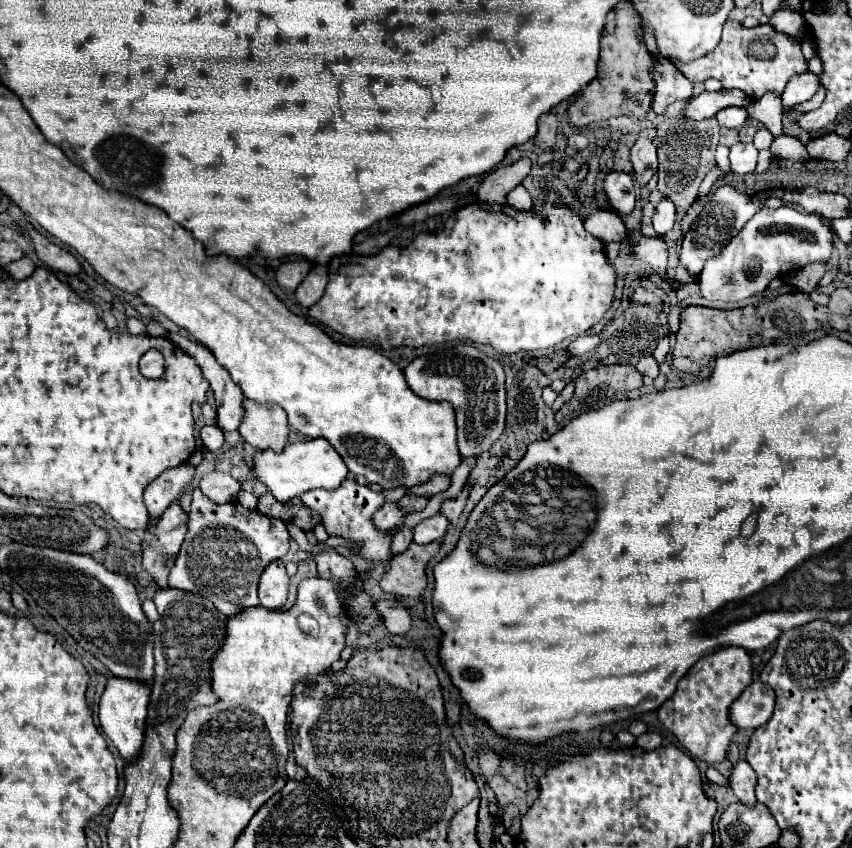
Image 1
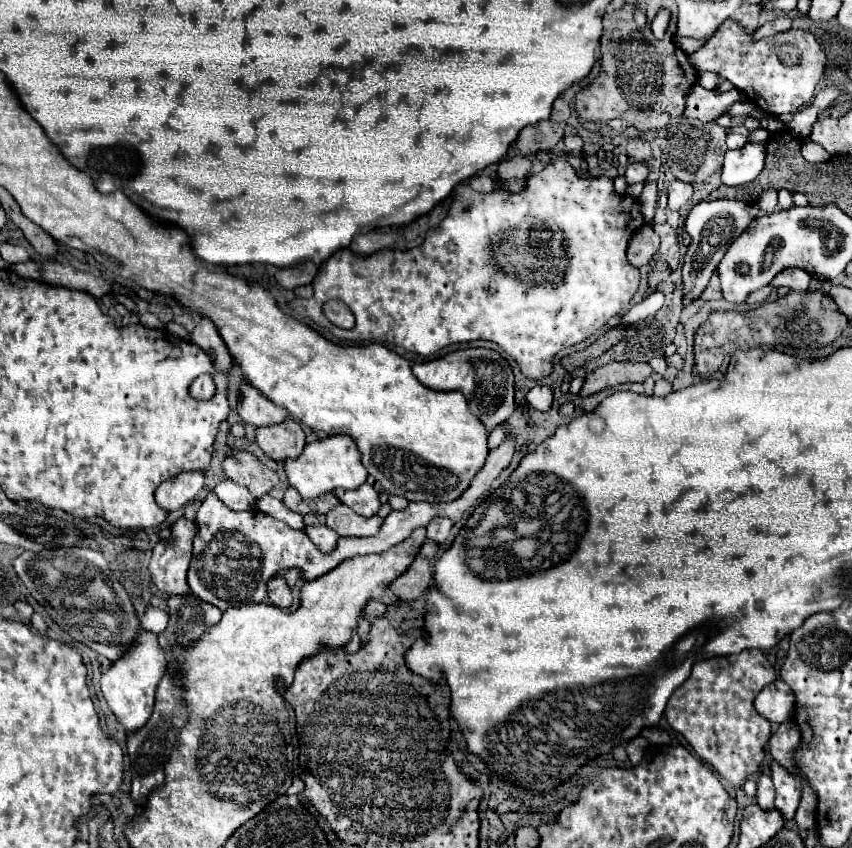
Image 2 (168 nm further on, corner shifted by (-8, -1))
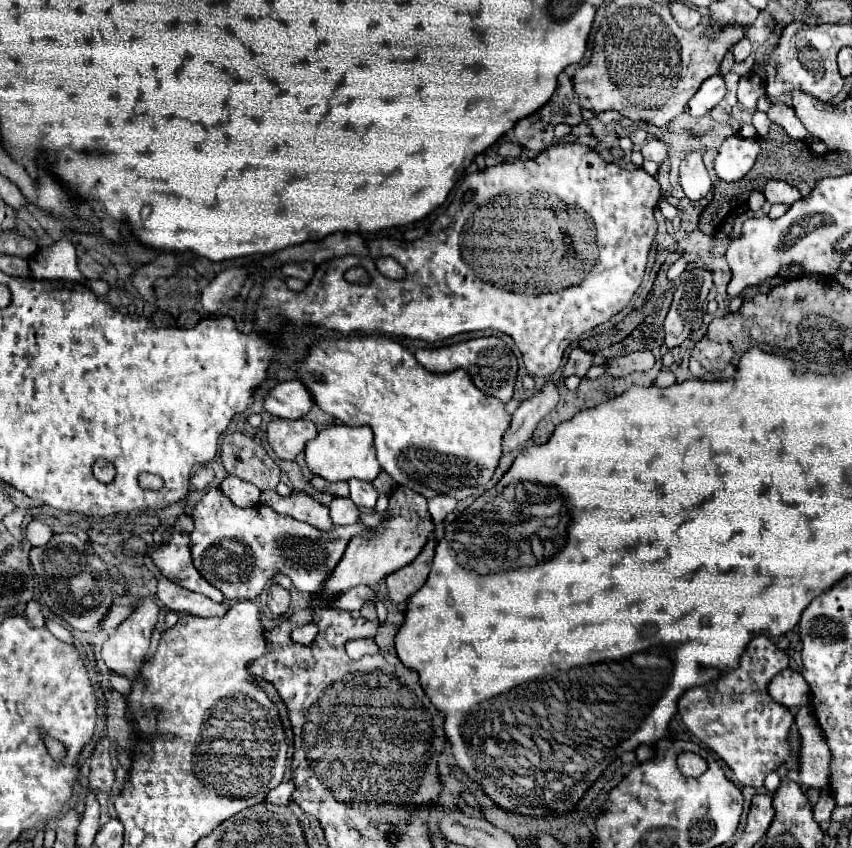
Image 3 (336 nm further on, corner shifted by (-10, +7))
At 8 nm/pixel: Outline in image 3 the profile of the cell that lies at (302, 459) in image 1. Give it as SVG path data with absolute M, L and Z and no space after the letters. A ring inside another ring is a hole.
M331 425L319 431L319 435L305 445L305 463L313 475L323 477L325 481L373 481L381 471L375 459L373 433L367 427L347 427L347 425Z

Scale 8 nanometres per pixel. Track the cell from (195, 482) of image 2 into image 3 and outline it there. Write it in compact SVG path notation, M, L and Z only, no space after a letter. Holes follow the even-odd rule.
M201 467L199 471L195 471L193 473L193 477L191 477L191 489L205 489L209 483L213 481L213 469L209 469L209 467Z

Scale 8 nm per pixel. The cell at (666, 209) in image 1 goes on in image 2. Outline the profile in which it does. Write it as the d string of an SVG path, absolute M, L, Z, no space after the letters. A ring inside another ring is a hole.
M673 179L669 183L669 189L667 189L667 195L669 195L669 209L673 211L679 211L691 197L693 197L693 185L685 183L685 181L677 181Z

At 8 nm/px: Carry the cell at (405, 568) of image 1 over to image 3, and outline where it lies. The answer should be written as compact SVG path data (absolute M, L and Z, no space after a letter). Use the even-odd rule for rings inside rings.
M429 539L427 545L423 547L423 551L417 555L417 559L413 563L409 563L407 567L391 573L385 577L387 589L389 589L389 597L397 603L407 601L417 589L423 587L423 583L429 577L431 571L431 559L433 559L433 551L435 551L435 541Z

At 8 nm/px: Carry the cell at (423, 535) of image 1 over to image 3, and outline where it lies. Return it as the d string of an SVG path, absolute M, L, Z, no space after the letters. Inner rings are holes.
M435 497L429 499L429 513L435 525L441 525L445 521L445 517L455 509L457 501L453 497Z

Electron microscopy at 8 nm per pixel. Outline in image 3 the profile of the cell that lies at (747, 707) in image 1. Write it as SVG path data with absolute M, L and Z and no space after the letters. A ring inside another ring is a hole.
M785 669L783 673L775 675L767 689L771 699L775 699L779 705L787 709L797 709L797 707L809 705L811 701L807 681L803 681L803 677L793 669Z

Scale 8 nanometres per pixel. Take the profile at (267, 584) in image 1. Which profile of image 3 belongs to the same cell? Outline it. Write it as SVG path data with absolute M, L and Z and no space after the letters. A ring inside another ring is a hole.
M271 585L267 595L267 605L273 611L273 615L283 615L289 609L289 591L281 585Z

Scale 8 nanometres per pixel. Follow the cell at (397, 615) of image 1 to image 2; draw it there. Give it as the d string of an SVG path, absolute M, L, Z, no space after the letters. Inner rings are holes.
M369 601L367 605L365 605L365 609L363 609L363 613L371 619L371 617L381 617L381 615L385 615L385 611L387 611L387 605L385 603L379 603L379 601Z

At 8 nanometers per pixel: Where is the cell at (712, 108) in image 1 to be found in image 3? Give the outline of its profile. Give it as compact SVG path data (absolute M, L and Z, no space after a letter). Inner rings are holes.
M713 75L707 81L703 81L699 91L687 103L685 111L689 115L693 115L693 117L703 117L725 97L725 93L727 93L727 89L725 89L723 77L721 75Z

